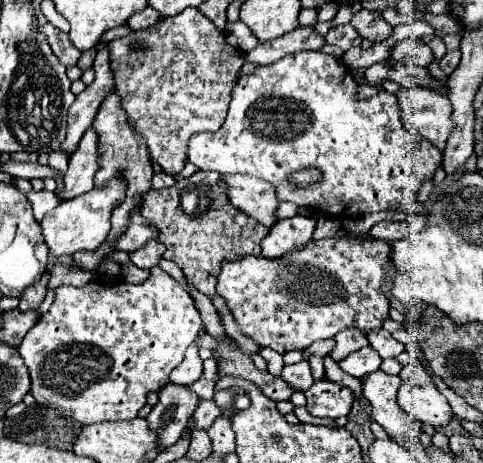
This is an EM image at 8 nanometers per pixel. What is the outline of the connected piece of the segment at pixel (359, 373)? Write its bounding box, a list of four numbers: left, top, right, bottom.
[338,346,382,378]

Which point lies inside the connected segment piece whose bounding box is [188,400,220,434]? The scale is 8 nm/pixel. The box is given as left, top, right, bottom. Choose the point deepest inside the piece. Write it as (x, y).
(206, 413)

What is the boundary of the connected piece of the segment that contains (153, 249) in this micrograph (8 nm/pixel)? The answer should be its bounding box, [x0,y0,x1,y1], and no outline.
[130,240,166,270]

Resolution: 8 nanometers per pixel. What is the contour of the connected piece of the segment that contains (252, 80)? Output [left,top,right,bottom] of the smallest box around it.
[188,52,442,216]

